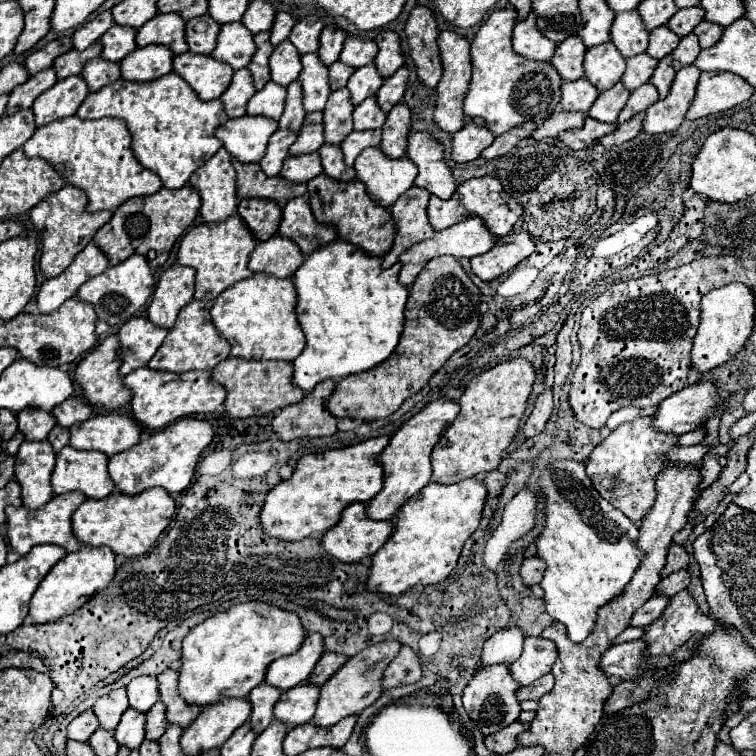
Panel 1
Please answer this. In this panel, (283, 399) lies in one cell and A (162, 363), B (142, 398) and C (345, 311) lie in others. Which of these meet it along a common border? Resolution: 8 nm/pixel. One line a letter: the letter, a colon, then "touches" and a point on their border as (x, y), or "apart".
A: touches (218, 363)
B: touches (220, 385)
C: touches (292, 382)

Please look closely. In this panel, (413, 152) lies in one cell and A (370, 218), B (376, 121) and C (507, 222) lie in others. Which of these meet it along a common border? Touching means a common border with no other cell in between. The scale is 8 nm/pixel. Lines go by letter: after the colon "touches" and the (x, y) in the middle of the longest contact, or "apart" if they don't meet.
A: apart
B: apart
C: touches (445, 199)

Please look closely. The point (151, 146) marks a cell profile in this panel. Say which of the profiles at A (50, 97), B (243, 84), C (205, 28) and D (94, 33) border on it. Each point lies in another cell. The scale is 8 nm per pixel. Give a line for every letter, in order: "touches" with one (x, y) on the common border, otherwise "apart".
A: touches (81, 103)
B: touches (223, 107)
C: apart
D: apart

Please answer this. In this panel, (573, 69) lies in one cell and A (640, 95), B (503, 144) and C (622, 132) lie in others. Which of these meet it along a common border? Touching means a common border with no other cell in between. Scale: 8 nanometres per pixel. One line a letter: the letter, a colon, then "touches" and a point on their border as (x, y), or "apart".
A: apart
B: apart
C: apart

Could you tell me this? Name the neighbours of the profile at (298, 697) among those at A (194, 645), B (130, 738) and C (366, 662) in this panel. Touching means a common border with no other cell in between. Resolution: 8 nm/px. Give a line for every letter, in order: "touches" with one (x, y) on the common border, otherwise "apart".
A: apart
B: apart
C: touches (316, 703)

